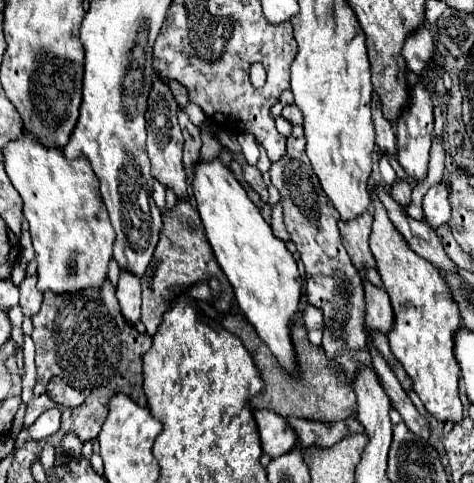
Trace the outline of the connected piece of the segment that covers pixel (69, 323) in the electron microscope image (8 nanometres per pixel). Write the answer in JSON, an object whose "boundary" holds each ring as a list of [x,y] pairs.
{"boundary":[[[106,279],[104,285],[100,289],[84,289],[78,293],[44,293],[44,303],[42,309],[32,315],[32,323],[34,323],[34,345],[36,345],[36,367],[38,367],[38,375],[36,375],[36,387],[34,387],[34,397],[26,407],[26,417],[24,417],[24,427],[30,427],[46,409],[52,407],[52,401],[46,395],[46,383],[52,377],[62,377],[62,379],[74,379],[74,383],[94,383],[94,389],[86,395],[86,401],[76,407],[76,409],[60,409],[62,411],[62,425],[58,429],[58,433],[54,433],[50,437],[50,441],[54,443],[54,447],[58,445],[58,441],[68,433],[74,431],[80,441],[90,441],[94,437],[98,437],[102,423],[106,419],[108,413],[108,401],[118,393],[124,391],[128,397],[132,397],[138,405],[146,405],[146,397],[142,393],[142,355],[150,349],[152,339],[148,335],[140,335],[120,313],[118,307],[118,299],[116,299],[116,289],[114,285]]]}

